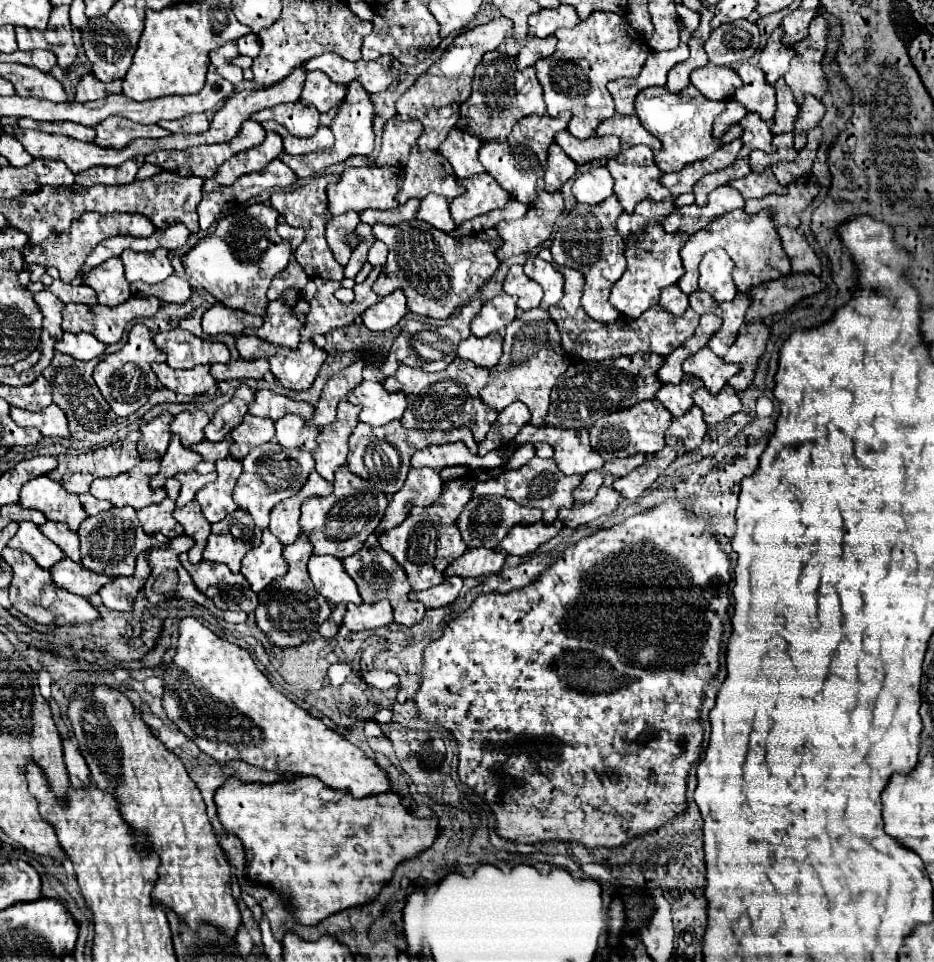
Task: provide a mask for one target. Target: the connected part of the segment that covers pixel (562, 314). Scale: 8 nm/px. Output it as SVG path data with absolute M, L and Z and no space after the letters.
M555 265L561 275L565 277L565 297L549 307L549 315L559 327L561 333L561 347L563 351L573 357L573 359L583 359L583 361L603 361L603 359L613 359L619 355L633 355L633 353L657 353L657 355L669 355L673 349L683 345L689 337L693 337L697 325L699 325L700 315L697 315L691 307L685 311L685 315L673 315L661 305L653 305L653 309L647 309L639 319L629 319L629 317L619 317L613 325L603 325L593 319L581 309L581 291L585 285L583 273L577 273L569 267Z

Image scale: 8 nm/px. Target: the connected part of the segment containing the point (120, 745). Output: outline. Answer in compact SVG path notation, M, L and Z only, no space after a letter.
M79 685L79 689L69 699L67 715L71 719L79 751L85 757L97 787L103 787L105 791L117 797L125 821L133 827L137 835L149 839L153 843L155 853L159 853L159 879L153 889L153 899L159 901L163 907L175 911L191 929L197 929L199 923L211 923L215 927L221 927L227 937L237 935L241 915L237 909L237 901L231 895L233 873L207 819L203 797L193 779L187 775L187 769L183 767L181 759L151 733L149 725L135 711L127 695L113 689L111 685Z

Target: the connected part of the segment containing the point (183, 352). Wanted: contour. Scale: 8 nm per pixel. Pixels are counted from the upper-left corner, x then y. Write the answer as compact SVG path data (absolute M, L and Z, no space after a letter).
M183 329L157 333L153 341L161 351L167 353L167 363L177 369L229 363L229 349L223 343L197 337Z

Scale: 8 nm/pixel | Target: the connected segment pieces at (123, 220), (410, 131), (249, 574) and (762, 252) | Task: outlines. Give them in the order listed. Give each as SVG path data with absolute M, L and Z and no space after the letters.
M83 213L77 221L73 221L69 233L55 233L49 235L45 241L41 241L41 245L29 245L29 241L25 243L23 259L25 263L33 265L39 263L43 267L57 267L59 271L59 279L63 283L73 283L77 273L81 271L81 265L85 263L87 255L95 249L97 243L101 243L103 239L115 237L115 235L131 235L131 237L149 237L153 233L153 225L149 225L147 217L141 215L97 215L97 213Z
M401 117L389 119L383 129L377 163L405 167L405 161L409 159L409 149L413 143L417 143L421 131L423 131L423 125L417 119L415 121L401 121Z
M269 529L263 531L261 545L251 549L241 565L241 573L249 579L253 589L259 593L265 589L273 579L287 573L287 563L283 561L283 545L273 537Z
M735 209L733 213L727 213L719 219L715 219L707 229L691 235L691 239L683 245L681 259L683 259L685 275L677 283L683 293L695 293L699 289L699 285L697 285L699 263L701 263L703 255L715 247L723 247L727 251L727 255L733 259L733 263L735 263L733 281L739 291L749 291L767 279L783 277L783 275L789 275L789 271L791 271L791 261L785 255L777 229L773 225L773 211L763 209L761 213L749 215L743 209Z

